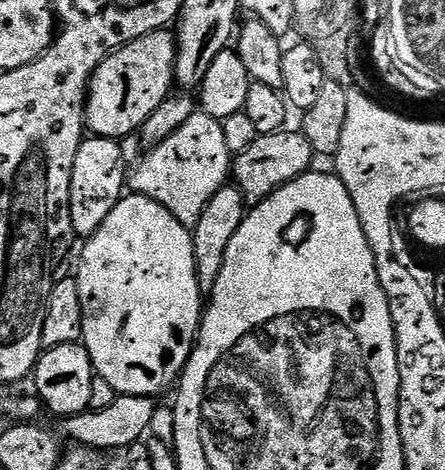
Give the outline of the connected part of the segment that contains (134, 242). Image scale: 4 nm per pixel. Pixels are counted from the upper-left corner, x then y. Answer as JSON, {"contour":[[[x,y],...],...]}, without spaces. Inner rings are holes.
{"contour":[[[136,195],[122,196],[121,201],[103,219],[99,231],[95,231],[92,237],[84,242],[85,250],[81,253],[81,266],[77,269],[75,280],[79,287],[79,299],[83,303],[83,331],[81,341],[85,349],[89,352],[89,358],[93,364],[96,376],[107,379],[111,387],[118,395],[126,397],[151,397],[156,398],[157,393],[164,389],[172,390],[178,384],[180,375],[185,369],[185,364],[189,361],[189,356],[193,354],[193,347],[197,344],[197,334],[201,332],[201,318],[203,316],[203,290],[197,278],[197,268],[195,267],[195,251],[193,250],[193,234],[167,207],[155,203],[155,199],[147,199]]]}

